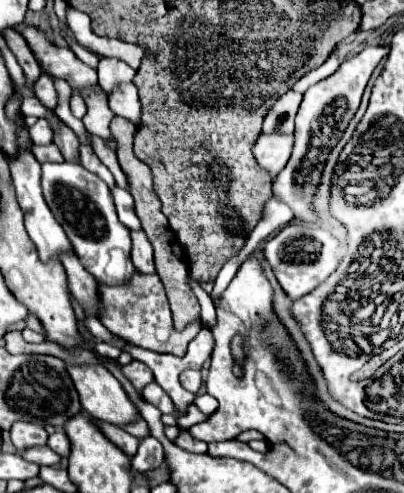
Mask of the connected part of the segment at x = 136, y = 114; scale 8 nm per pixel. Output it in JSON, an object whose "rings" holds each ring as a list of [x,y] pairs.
{"rings":[[[125,84],[119,86],[109,94],[109,108],[113,110],[115,116],[123,116],[135,126],[141,122],[141,102],[135,84]]]}

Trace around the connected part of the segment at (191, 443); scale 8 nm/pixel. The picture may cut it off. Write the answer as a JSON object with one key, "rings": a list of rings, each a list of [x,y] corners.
{"rings":[[[181,430],[179,438],[175,440],[175,444],[187,452],[199,452],[199,454],[205,454],[207,452],[207,444],[201,442],[201,440],[195,440],[191,438],[191,434],[187,430]]]}

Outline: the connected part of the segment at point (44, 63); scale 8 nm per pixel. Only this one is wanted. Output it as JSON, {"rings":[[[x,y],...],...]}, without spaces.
{"rings":[[[21,22],[17,26],[17,30],[27,40],[41,70],[53,78],[63,78],[69,82],[69,86],[73,88],[73,96],[71,96],[73,116],[83,118],[87,104],[83,100],[81,90],[89,88],[89,86],[97,86],[97,72],[93,68],[89,68],[87,64],[83,64],[73,54],[73,50],[55,46],[39,26]]]}

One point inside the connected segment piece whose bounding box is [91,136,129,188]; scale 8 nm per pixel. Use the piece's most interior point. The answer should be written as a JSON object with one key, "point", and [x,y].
{"point":[107,156]}

